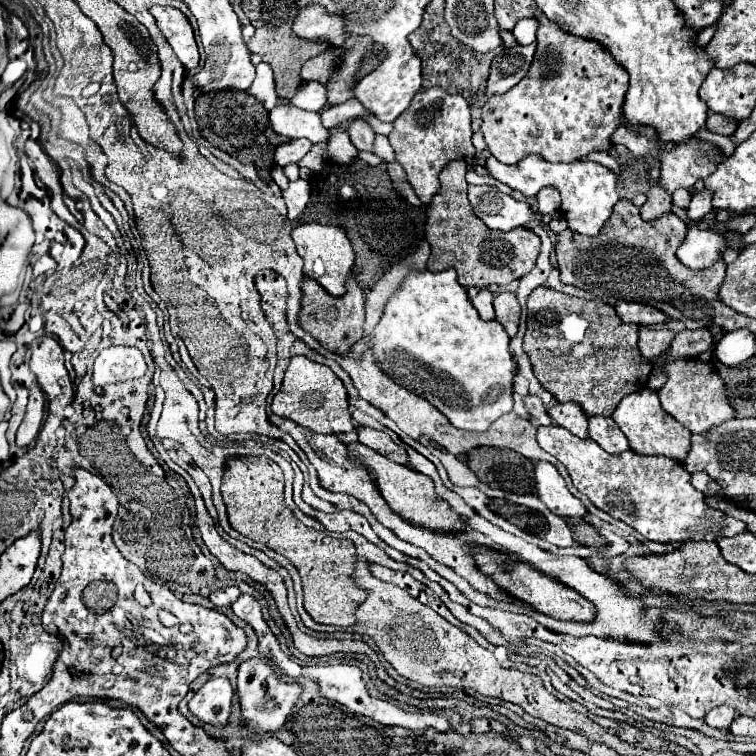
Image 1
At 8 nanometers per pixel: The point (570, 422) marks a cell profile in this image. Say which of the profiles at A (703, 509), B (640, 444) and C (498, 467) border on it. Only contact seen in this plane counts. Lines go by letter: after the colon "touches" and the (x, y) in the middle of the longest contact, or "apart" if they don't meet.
A: touches (569, 431)
B: apart
C: apart

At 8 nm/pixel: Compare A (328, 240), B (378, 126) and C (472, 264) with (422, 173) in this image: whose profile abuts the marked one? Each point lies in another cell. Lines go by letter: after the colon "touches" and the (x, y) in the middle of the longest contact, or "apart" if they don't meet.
A: apart
B: touches (392, 129)
C: touches (438, 176)

